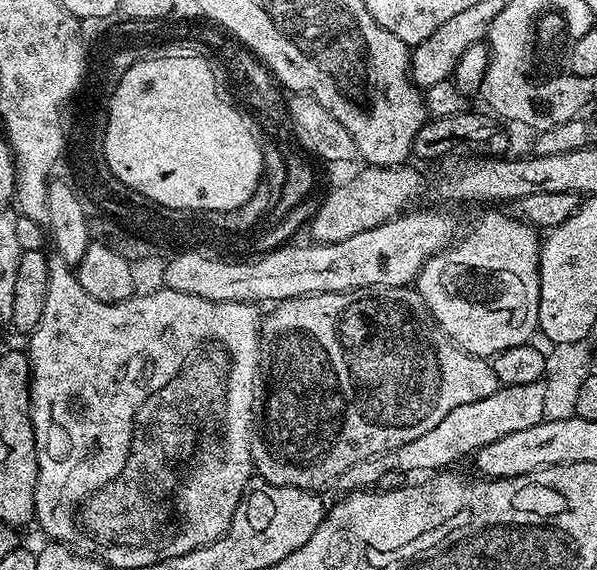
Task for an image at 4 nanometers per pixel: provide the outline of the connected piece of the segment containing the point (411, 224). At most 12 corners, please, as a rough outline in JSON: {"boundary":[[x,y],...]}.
{"boundary":[[451,212],[250,260],[172,256],[164,285],[255,304],[406,288],[452,243]]}

